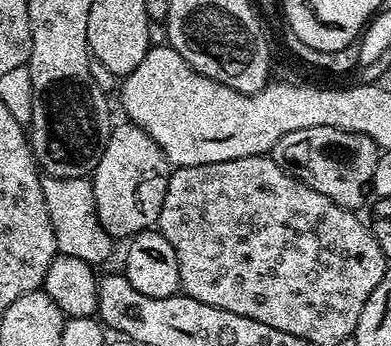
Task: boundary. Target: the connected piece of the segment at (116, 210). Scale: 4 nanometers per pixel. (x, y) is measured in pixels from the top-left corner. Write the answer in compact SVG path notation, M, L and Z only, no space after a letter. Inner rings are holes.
M132 123L124 124L118 124L109 132L103 155L91 174L97 218L103 231L107 231L114 239L131 239L137 233L144 233L145 230L156 226L159 211L163 207L163 195L167 195L167 183L171 172L170 163L163 155L159 143L155 143L155 139L151 139L151 135L147 135L147 131L143 131L139 126Z

